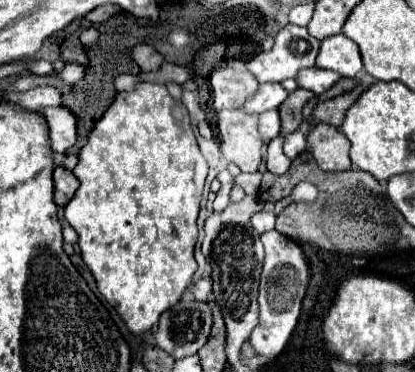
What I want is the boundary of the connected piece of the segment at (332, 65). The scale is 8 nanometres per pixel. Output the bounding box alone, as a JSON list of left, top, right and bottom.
[316,35,362,77]

